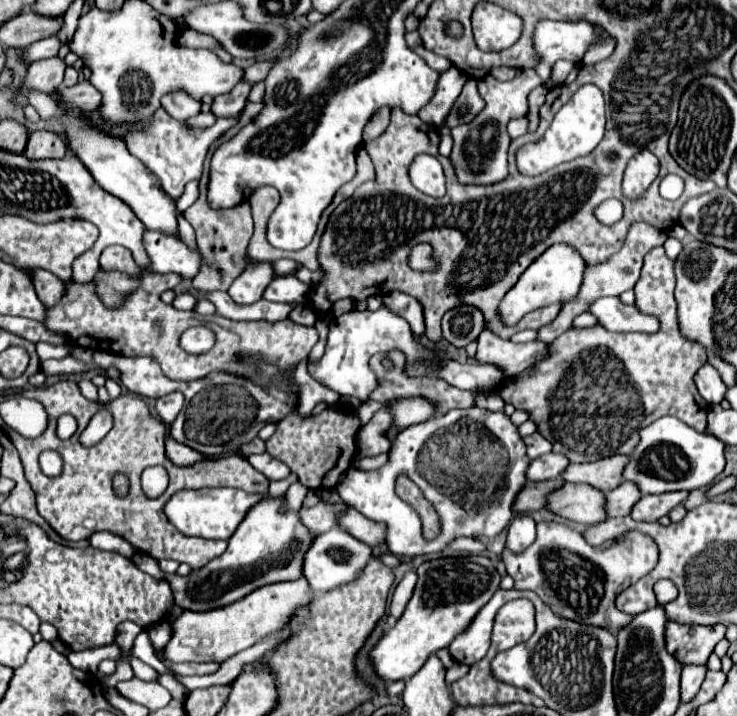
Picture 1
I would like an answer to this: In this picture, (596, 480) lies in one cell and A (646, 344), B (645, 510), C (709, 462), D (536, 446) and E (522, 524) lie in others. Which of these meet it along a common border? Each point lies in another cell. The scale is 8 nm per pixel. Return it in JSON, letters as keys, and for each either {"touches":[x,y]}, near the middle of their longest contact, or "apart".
{"A":{"touches":[600,459]},"B":"apart","C":{"touches":[625,467]},"D":"apart","E":"apart"}

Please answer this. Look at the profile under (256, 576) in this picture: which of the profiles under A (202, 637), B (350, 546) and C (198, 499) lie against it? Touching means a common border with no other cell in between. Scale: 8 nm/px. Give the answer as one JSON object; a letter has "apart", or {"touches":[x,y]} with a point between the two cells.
{"A":{"touches":[241,597]},"B":{"touches":[304,555]},"C":{"touches":[244,517]}}

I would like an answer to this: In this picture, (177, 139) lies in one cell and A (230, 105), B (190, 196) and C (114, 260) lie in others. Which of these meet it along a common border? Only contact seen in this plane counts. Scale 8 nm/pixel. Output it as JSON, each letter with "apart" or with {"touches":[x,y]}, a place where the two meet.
{"A":{"touches":[227,116]},"B":{"touches":[184,188]},"C":"apart"}

